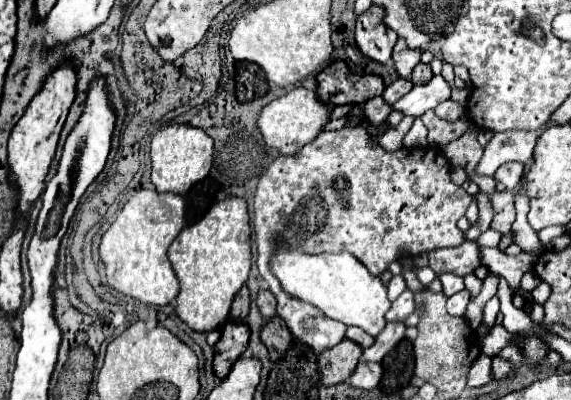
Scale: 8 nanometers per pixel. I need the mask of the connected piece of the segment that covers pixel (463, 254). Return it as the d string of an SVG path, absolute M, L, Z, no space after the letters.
M465 241L463 245L453 249L435 249L429 253L429 267L437 275L451 271L465 277L479 265L481 265L481 249L479 243L475 241Z

